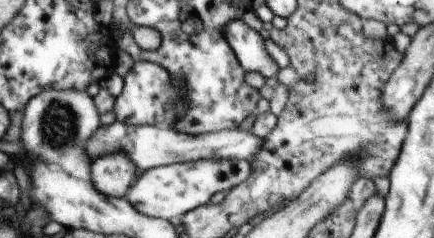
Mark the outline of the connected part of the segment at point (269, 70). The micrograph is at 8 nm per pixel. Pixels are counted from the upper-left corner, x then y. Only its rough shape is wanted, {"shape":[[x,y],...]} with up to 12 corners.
{"shape":[[241,19],[224,35],[244,73],[264,79],[278,67],[262,37]]}

